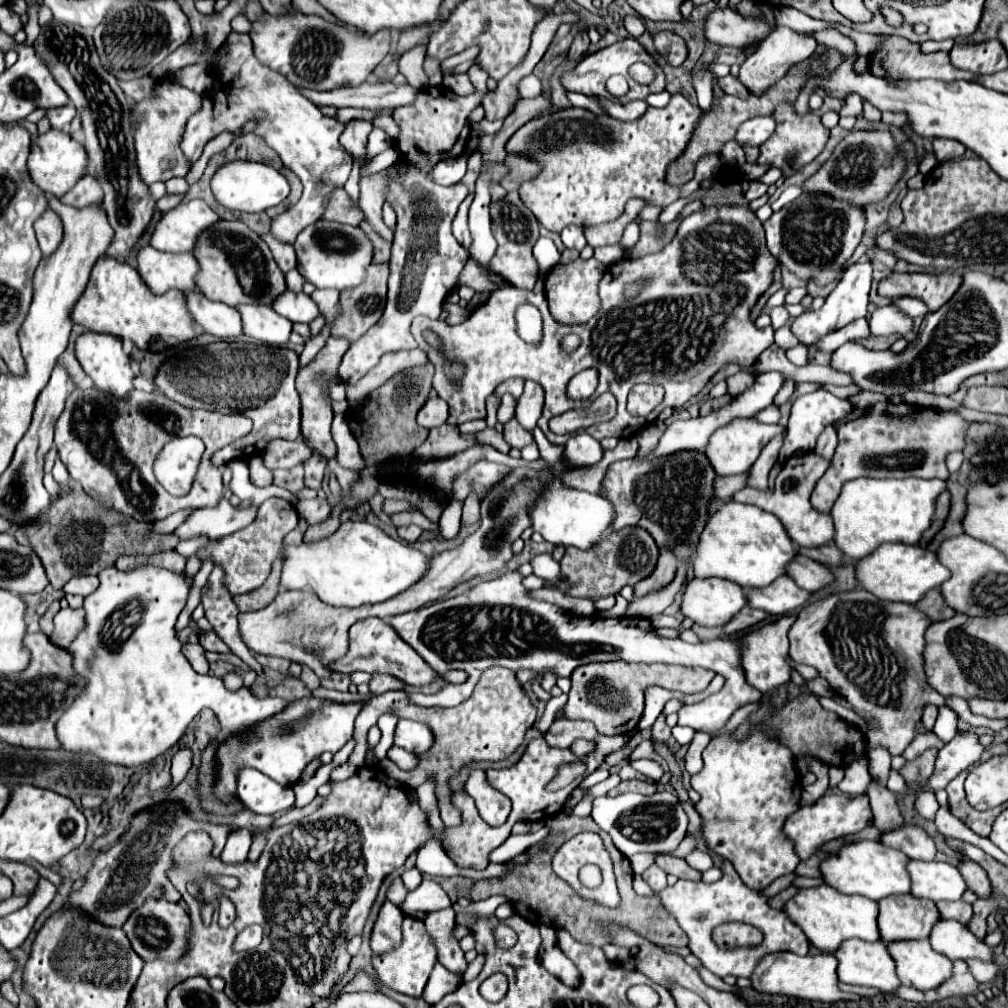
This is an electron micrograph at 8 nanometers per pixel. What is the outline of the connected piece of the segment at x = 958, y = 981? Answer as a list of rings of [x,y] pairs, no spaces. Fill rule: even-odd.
[[[952,960],[952,966],[954,966],[954,970],[952,970],[950,980],[946,980],[946,984],[942,984],[942,986],[938,986],[938,988],[932,988],[932,990],[926,990],[926,992],[902,984],[902,986],[898,988],[898,992],[894,992],[894,996],[924,1006],[924,1004],[932,1004],[932,1002],[944,1000],[944,998],[948,998],[948,996],[974,992],[976,986],[978,986],[978,982],[976,982],[974,976],[970,974],[966,962],[964,962],[964,960]]]

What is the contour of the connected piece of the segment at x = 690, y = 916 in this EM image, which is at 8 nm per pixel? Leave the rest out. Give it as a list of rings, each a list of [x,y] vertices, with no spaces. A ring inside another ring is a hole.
[[[730,860],[722,862],[722,878],[718,882],[704,884],[704,882],[678,880],[674,886],[668,886],[662,892],[658,892],[658,896],[662,898],[662,904],[668,908],[668,912],[676,916],[682,930],[688,934],[690,952],[694,956],[698,956],[704,962],[704,966],[710,972],[718,974],[720,978],[724,978],[724,976],[748,978],[752,974],[752,970],[756,968],[756,962],[764,954],[790,950],[794,954],[806,956],[810,950],[810,944],[808,944],[804,932],[794,922],[788,920],[788,916],[784,914],[783,910],[772,910],[768,906],[768,898],[764,898],[756,890],[750,890],[740,880],[738,872],[734,872],[734,866],[730,864]],[[724,922],[744,922],[744,924],[758,928],[764,934],[762,944],[752,944],[746,948],[724,948],[724,946],[714,944],[712,930]]]

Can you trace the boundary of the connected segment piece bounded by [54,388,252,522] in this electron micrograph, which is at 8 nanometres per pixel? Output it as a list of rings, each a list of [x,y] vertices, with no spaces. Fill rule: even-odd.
[[[74,388],[66,398],[66,408],[60,420],[54,424],[54,444],[70,472],[72,484],[84,488],[92,498],[108,508],[136,520],[154,522],[182,508],[216,506],[222,498],[222,474],[210,464],[210,456],[248,434],[250,426],[252,422],[242,414],[186,408],[158,390],[132,390],[130,396],[116,400],[96,388],[92,392]],[[176,436],[198,436],[206,446],[192,480],[192,488],[184,498],[168,494],[152,474],[156,454]]]

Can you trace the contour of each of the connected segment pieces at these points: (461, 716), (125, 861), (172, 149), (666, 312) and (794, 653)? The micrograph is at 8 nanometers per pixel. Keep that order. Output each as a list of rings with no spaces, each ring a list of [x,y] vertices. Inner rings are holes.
[[[502,666],[486,668],[486,672],[482,672],[472,696],[454,708],[424,708],[418,704],[410,704],[408,694],[402,690],[386,692],[386,694],[370,698],[366,702],[366,706],[362,708],[362,712],[358,714],[356,728],[354,728],[356,748],[342,766],[332,770],[332,774],[330,774],[332,780],[346,780],[364,766],[368,731],[378,722],[378,718],[386,712],[392,712],[398,718],[410,718],[410,720],[424,722],[434,732],[434,744],[424,754],[418,754],[416,768],[402,770],[392,760],[384,758],[384,772],[390,778],[394,778],[394,780],[398,780],[410,788],[418,788],[426,780],[428,774],[436,774],[436,796],[440,800],[440,816],[442,816],[446,826],[458,826],[460,824],[460,812],[450,804],[450,792],[452,792],[450,784],[448,784],[450,774],[468,762],[504,760],[522,744],[524,732],[536,720],[536,706],[530,702],[528,694],[524,692],[522,684],[518,682],[516,674],[510,672],[508,668],[502,668]]]
[[[160,804],[156,808],[140,812],[126,828],[122,840],[108,852],[100,854],[86,876],[86,884],[70,894],[68,904],[82,908],[94,920],[110,926],[122,926],[126,918],[136,910],[148,896],[162,896],[168,902],[178,902],[180,892],[166,878],[166,870],[172,866],[172,848],[194,830],[204,830],[214,840],[212,854],[218,856],[226,844],[230,828],[224,824],[194,822],[184,808],[178,804]]]
[[[160,80],[156,84],[156,98],[152,100],[144,100],[138,102],[134,106],[136,118],[140,120],[136,130],[134,130],[134,138],[136,138],[136,154],[138,154],[138,170],[142,180],[150,186],[158,180],[166,182],[174,176],[186,176],[190,170],[190,160],[186,160],[184,152],[178,148],[180,140],[182,140],[182,132],[184,126],[188,122],[188,118],[200,108],[200,94],[178,86],[172,80]]]
[[[704,206],[700,212],[694,212],[682,220],[674,240],[660,252],[642,258],[624,258],[620,264],[610,266],[600,280],[602,310],[586,324],[564,326],[552,318],[544,294],[534,294],[510,286],[492,292],[488,302],[480,304],[458,326],[450,326],[442,320],[416,318],[412,324],[412,336],[436,368],[432,386],[450,406],[450,420],[446,424],[458,426],[466,420],[486,418],[486,398],[496,390],[498,384],[518,376],[542,384],[546,402],[538,420],[538,428],[552,444],[564,446],[570,434],[558,436],[550,432],[550,418],[560,416],[572,408],[586,408],[596,396],[604,392],[614,394],[618,400],[616,418],[578,432],[588,432],[596,440],[610,436],[632,438],[648,422],[654,422],[666,406],[680,408],[692,396],[702,392],[710,378],[724,366],[732,362],[738,366],[752,366],[758,356],[768,346],[772,346],[772,332],[756,328],[756,324],[750,320],[750,314],[758,298],[770,288],[776,266],[778,260],[774,260],[766,248],[762,224],[754,210],[742,206]],[[638,278],[648,278],[650,286],[642,290],[642,296],[626,302],[624,296],[620,296],[620,288],[624,288],[628,282],[636,282]],[[520,302],[534,304],[542,314],[544,338],[540,346],[528,346],[516,334],[514,308]],[[426,328],[432,328],[442,338],[444,354],[426,344],[422,338]],[[566,334],[576,334],[580,338],[580,346],[572,354],[562,352],[560,346]],[[446,358],[458,358],[466,364],[462,390],[448,382],[442,370]],[[586,368],[596,368],[600,374],[596,392],[588,400],[568,398],[566,386],[570,378]],[[638,382],[660,384],[666,390],[662,404],[646,418],[632,416],[626,410],[626,396]]]
[[[862,588],[850,590],[850,592],[838,592],[822,600],[810,602],[806,604],[806,608],[800,610],[798,620],[788,632],[790,656],[798,664],[808,664],[816,668],[818,676],[826,678],[830,688],[838,696],[844,696],[862,718],[876,722],[876,728],[866,734],[868,752],[874,748],[884,748],[890,754],[902,754],[902,750],[916,736],[914,724],[922,718],[922,708],[926,704],[936,704],[936,706],[944,704],[944,698],[936,690],[928,690],[926,674],[922,666],[922,660],[924,660],[922,652],[926,644],[924,632],[928,624],[930,620],[922,616],[922,612],[916,610],[912,604],[884,602]]]

